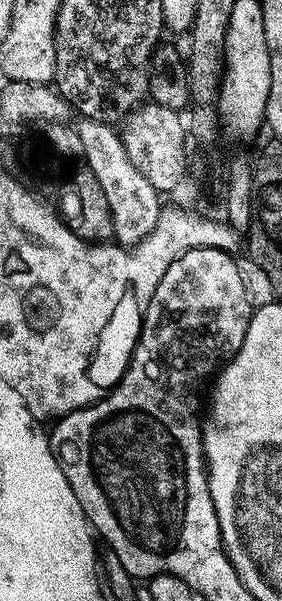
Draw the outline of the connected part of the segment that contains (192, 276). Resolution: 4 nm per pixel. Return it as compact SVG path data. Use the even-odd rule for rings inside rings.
M196 249L196 250L188 250L186 254L181 255L180 259L176 259L174 263L170 267L168 267L168 271L164 271L164 275L160 279L160 283L156 287L156 291L150 294L148 300L144 305L144 316L142 318L142 333L138 337L138 344L134 346L134 353L130 357L130 365L126 369L126 374L118 380L118 384L111 388L110 392L106 394L105 397L102 397L95 403L94 405L85 405L83 409L77 409L76 411L72 411L68 414L67 417L59 417L57 420L53 422L54 425L54 433L51 432L49 434L50 438L50 447L54 450L54 456L58 458L58 466L64 471L64 475L68 479L68 483L72 487L72 491L76 495L76 499L80 503L80 507L83 511L86 512L86 519L90 522L93 532L97 534L99 538L107 546L112 544L112 539L116 537L116 533L118 533L118 527L120 527L120 523L118 523L118 517L114 517L116 513L112 511L112 507L106 507L106 503L104 503L104 499L96 499L96 497L102 497L102 493L106 491L104 487L106 487L106 481L112 481L110 477L110 469L112 467L116 467L114 465L114 461L110 461L112 457L120 457L120 451L122 451L122 457L128 461L128 463L134 463L134 479L118 479L118 483L122 483L124 485L124 489L126 489L126 493L130 493L132 489L136 489L136 463L152 463L152 439L158 439L158 437L162 437L162 435L166 435L166 425L172 429L172 433L176 435L176 439L182 443L180 445L180 449L182 449L182 453L186 455L186 457L196 457L196 455L204 455L202 451L202 426L204 424L203 421L203 413L204 413L204 401L202 405L202 392L207 392L208 386L211 384L212 378L223 368L225 362L229 361L231 357L236 355L236 351L240 351L240 347L244 343L244 335L248 331L248 323L250 322L250 314L252 312L252 306L248 301L248 295L245 294L244 282L240 277L240 271L238 270L238 261L235 260L233 256L229 253L225 253L220 249ZM92 439L98 439L98 441L102 441L102 449L96 449L96 455L98 455L98 459L96 459L96 471L98 471L98 485L100 485L100 489L102 489L102 493L100 493L100 489L96 487L96 483L94 483L94 477L92 477L92 473L88 471L90 469L90 465L88 465L88 455L92 455L92 445L96 445Z

